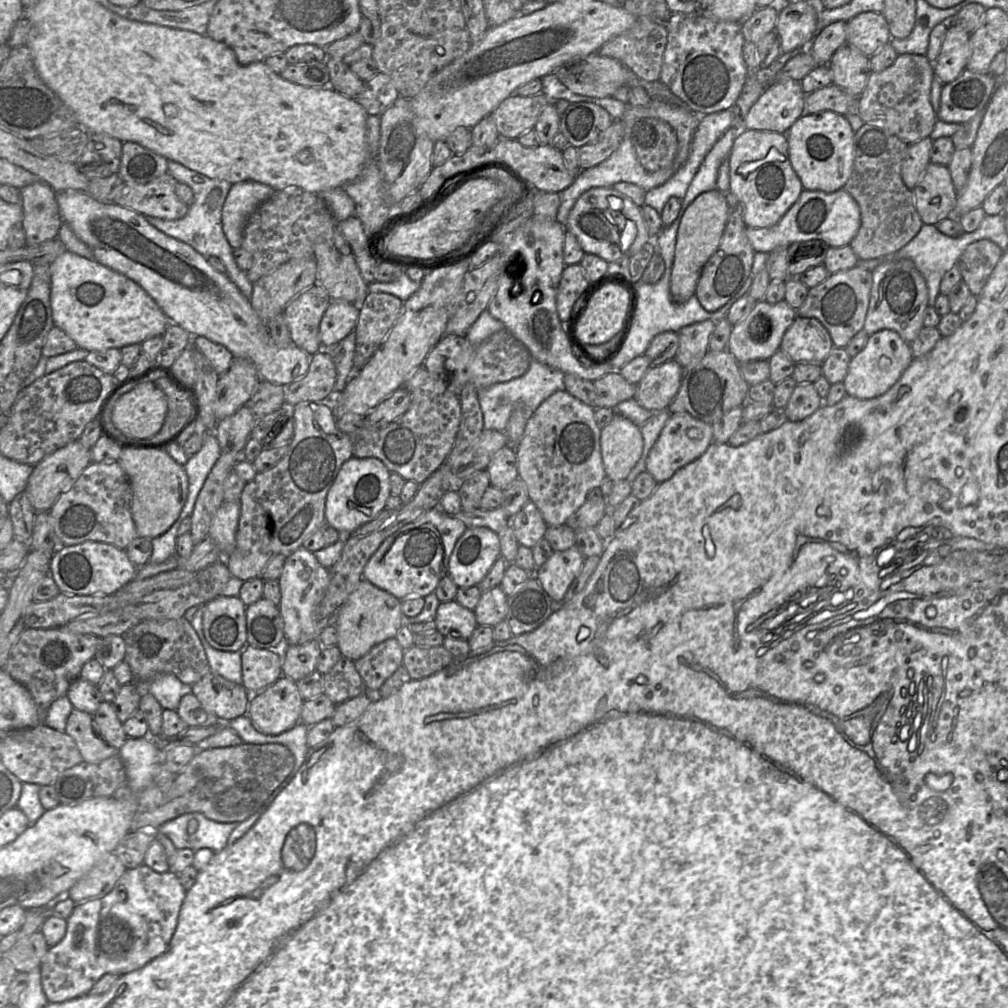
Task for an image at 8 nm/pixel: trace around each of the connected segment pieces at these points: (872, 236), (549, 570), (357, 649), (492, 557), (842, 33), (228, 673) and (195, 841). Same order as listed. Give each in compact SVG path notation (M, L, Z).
M864 123L854 134L853 171L843 189L855 199L860 208L861 225L849 244L859 260L883 258L894 254L907 245L924 224L915 207L913 190L909 189L902 180L902 162L908 146L897 136L872 124Z
M575 544L565 551L554 551L533 573L556 606L562 602L569 586L583 567L585 559Z
M362 579L337 611L335 623L338 636L337 646L343 657L357 661L374 646L385 640L395 638L402 626L401 601L392 594Z
M486 527L468 528L449 558L448 576L459 588L476 586L500 556L497 533Z
M837 21L818 31L810 46L817 66L827 66L833 54L846 44L846 26L847 22Z
M200 605L198 611L191 621L191 625L197 632L199 639L205 650L210 671L213 671L223 678L236 684L242 683L241 673L241 651L221 651L213 648L205 638L203 632L204 606Z
M191 812L163 823L156 832L166 835L176 849L208 848L216 853L227 846L228 837L237 824L218 823L201 813Z

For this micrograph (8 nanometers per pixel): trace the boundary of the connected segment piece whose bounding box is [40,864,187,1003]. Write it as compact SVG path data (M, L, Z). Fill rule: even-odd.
M142 864L126 869L110 893L76 903L73 912L66 919L65 936L59 943L49 947L40 965L41 985L49 1003L82 997L88 994L103 975L125 975L163 955L171 945L186 892L177 873L170 870L155 872Z

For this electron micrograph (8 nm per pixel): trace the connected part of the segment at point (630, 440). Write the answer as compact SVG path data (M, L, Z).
M615 412L610 423L601 429L600 450L606 476L613 481L625 480L643 451L643 437L640 427Z

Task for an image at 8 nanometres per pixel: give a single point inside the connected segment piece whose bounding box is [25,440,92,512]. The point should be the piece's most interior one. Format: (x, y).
(56, 473)

